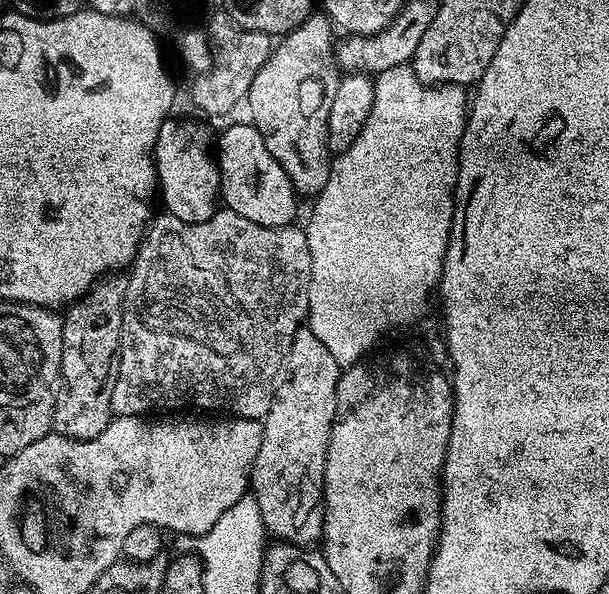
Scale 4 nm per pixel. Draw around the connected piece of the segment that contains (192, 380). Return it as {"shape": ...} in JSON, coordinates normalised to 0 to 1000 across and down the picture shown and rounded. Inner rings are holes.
{"shape":[[[373,350],[356,352],[330,375],[305,375],[274,357],[264,362],[264,367],[256,364],[248,369],[246,386],[230,409],[230,423],[223,428],[220,453],[215,456],[218,461],[213,461],[215,473],[204,493],[204,572],[197,586],[197,638],[190,643],[184,668],[184,695],[190,700],[236,700],[245,695],[241,690],[282,694],[287,684],[330,684],[335,694],[366,694],[374,700],[430,707],[443,694],[450,652],[468,621],[476,579],[501,547],[506,532],[512,456],[506,389],[494,382],[491,387],[486,377],[432,380]]]}

